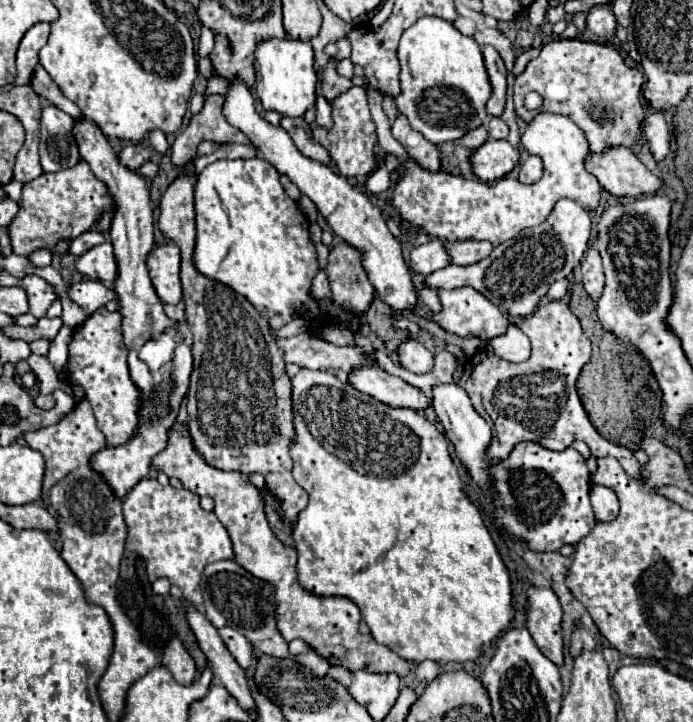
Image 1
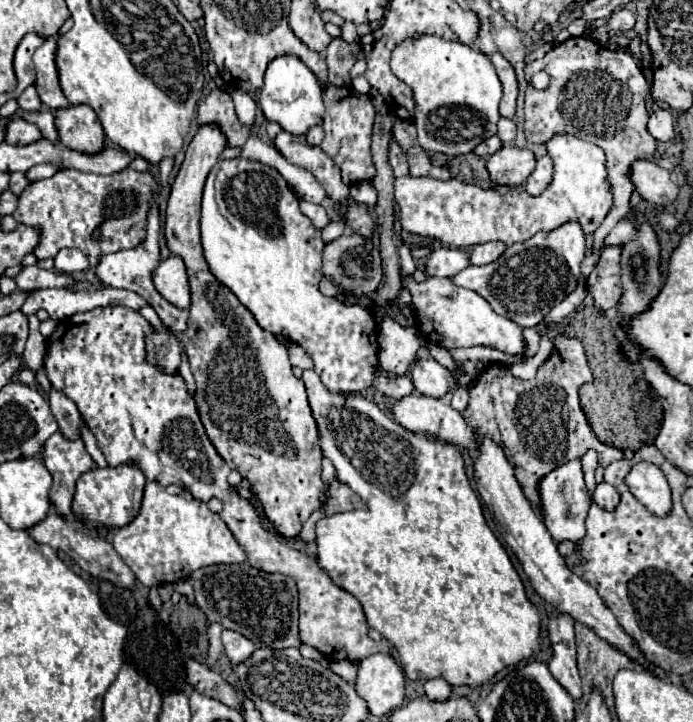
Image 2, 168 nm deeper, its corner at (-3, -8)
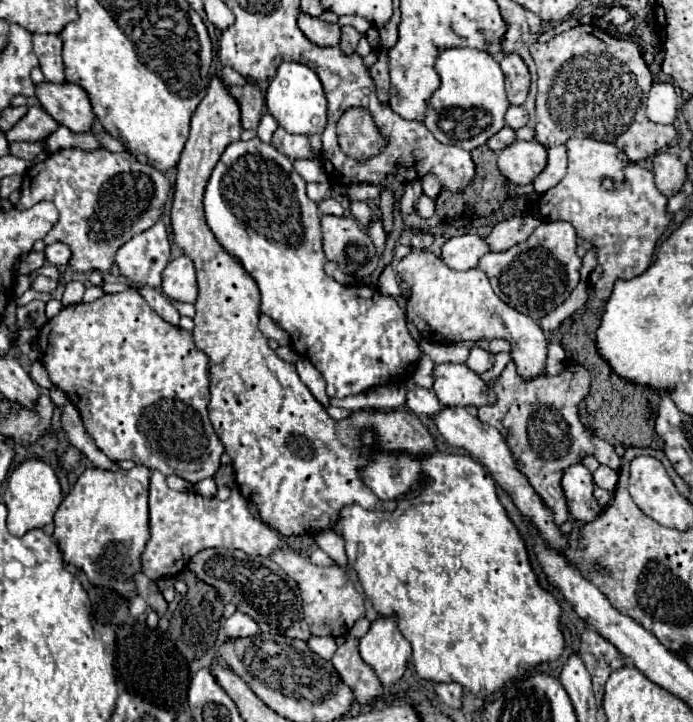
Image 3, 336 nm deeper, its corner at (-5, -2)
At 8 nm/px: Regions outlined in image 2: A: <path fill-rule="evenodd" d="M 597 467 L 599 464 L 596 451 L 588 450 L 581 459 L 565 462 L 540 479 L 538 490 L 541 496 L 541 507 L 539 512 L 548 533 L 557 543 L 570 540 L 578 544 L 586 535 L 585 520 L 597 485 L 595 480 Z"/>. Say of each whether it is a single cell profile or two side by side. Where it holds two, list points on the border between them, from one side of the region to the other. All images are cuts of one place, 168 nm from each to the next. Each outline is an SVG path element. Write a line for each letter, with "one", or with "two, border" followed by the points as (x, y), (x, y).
A: two, border (581, 459), (580, 463), (586, 491), (591, 501)

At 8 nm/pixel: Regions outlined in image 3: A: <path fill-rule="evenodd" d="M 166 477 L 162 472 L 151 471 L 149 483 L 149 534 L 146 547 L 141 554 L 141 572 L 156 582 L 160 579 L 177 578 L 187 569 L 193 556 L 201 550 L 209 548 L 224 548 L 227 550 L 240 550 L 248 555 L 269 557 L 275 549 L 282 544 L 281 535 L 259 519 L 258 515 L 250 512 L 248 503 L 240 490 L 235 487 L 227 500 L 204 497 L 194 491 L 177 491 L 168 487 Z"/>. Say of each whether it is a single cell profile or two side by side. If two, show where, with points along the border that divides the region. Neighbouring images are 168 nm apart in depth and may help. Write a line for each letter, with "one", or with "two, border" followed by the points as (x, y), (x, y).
A: one

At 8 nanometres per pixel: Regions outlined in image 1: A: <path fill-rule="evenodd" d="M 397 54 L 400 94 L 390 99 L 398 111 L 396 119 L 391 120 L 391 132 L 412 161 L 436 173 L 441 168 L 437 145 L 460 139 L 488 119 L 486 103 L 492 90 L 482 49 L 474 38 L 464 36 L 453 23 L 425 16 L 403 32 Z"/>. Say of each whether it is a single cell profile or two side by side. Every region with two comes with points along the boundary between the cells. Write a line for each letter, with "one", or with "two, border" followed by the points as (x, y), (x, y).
A: two, border (398, 114), (403, 114), (413, 129), (436, 145)

